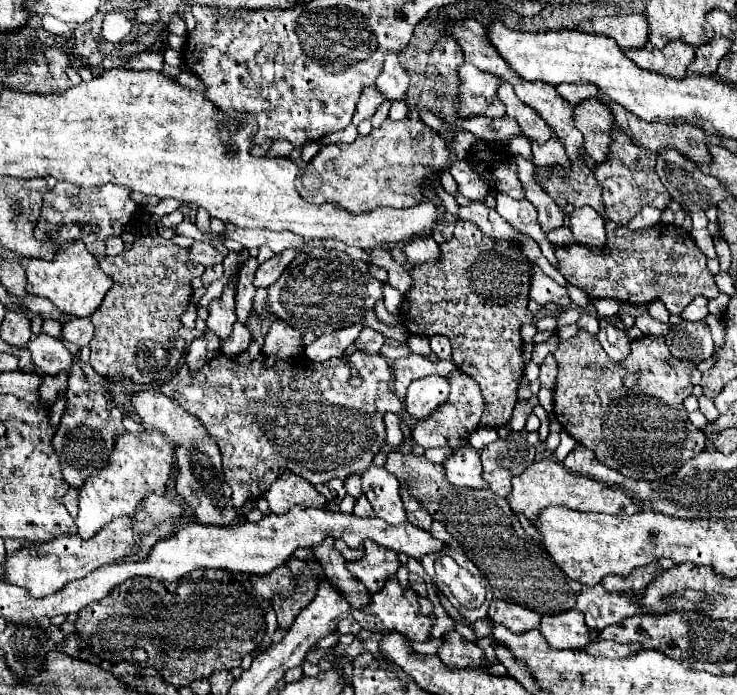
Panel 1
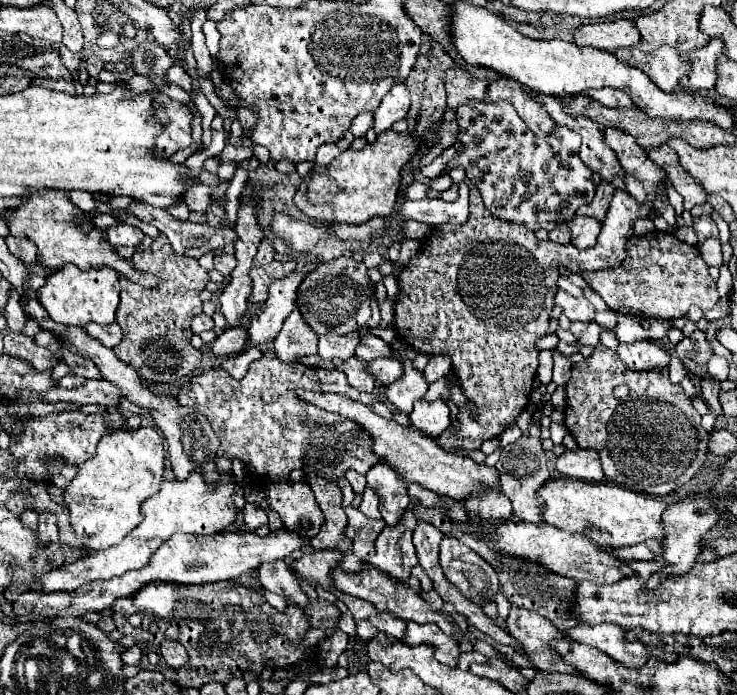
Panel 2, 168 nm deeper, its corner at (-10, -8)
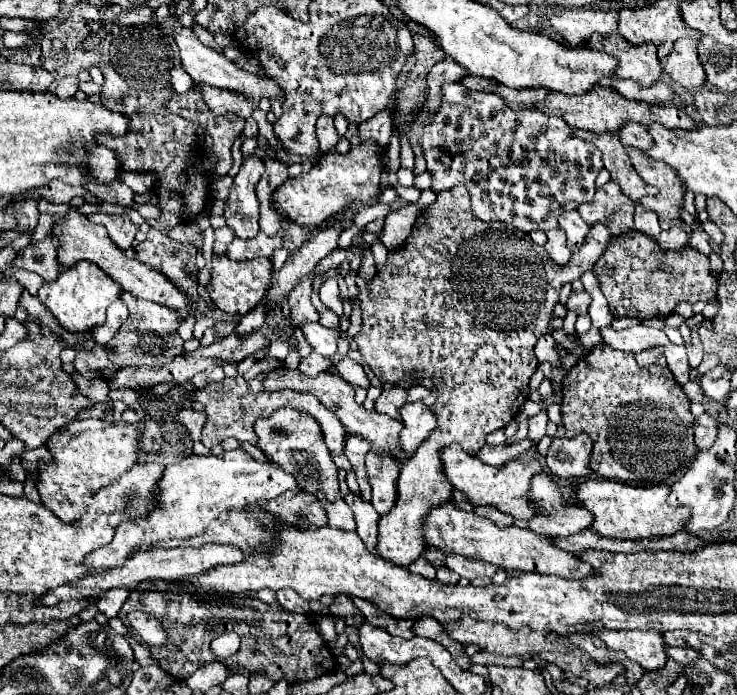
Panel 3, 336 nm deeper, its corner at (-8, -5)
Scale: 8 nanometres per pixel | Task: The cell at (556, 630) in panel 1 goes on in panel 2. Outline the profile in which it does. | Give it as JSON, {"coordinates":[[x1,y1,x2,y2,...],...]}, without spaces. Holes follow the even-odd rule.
{"coordinates":[[580,623,568,631,568,637,574,639,576,643,596,647,606,655,610,655,614,661,630,667,638,667,640,663,646,663,650,657,650,651,642,641,628,641,622,629,614,623,600,623,600,625]]}

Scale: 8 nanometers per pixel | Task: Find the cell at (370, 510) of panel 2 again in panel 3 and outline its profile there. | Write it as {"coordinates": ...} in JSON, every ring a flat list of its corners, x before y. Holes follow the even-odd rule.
{"coordinates":[[348,434,348,438,346,438,346,448,344,448,344,450,346,450,346,456,348,456,354,472,356,472,362,500,364,500,364,502,370,502,370,484,368,484,366,470,364,470,364,456,368,454,370,446,368,446,368,442,364,442,364,438,356,438,354,434]]}

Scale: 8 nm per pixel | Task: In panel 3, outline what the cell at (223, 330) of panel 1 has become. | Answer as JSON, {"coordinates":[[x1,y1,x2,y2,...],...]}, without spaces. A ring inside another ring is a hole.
{"coordinates":[[256,156,244,158,226,200,224,218,236,238,250,240,258,234,258,198,256,184,264,174,264,162]]}

